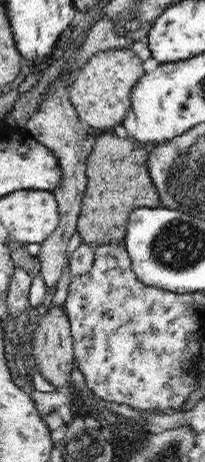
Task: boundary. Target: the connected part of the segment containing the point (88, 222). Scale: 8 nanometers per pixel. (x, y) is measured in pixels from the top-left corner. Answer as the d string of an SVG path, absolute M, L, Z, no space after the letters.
M112 130L94 138L92 151L87 154L87 186L82 198L81 214L77 230L82 242L89 245L122 244L130 213L136 208L162 206L161 196L154 186L149 172L149 144L130 136L117 137Z

